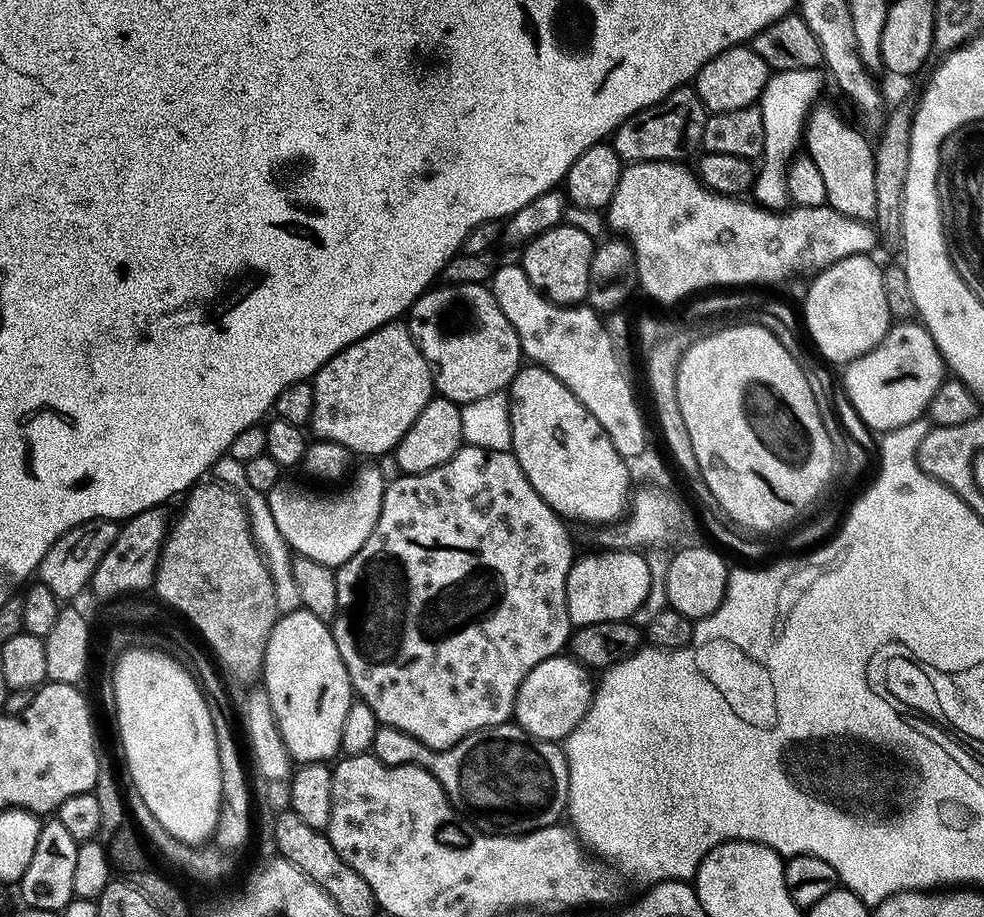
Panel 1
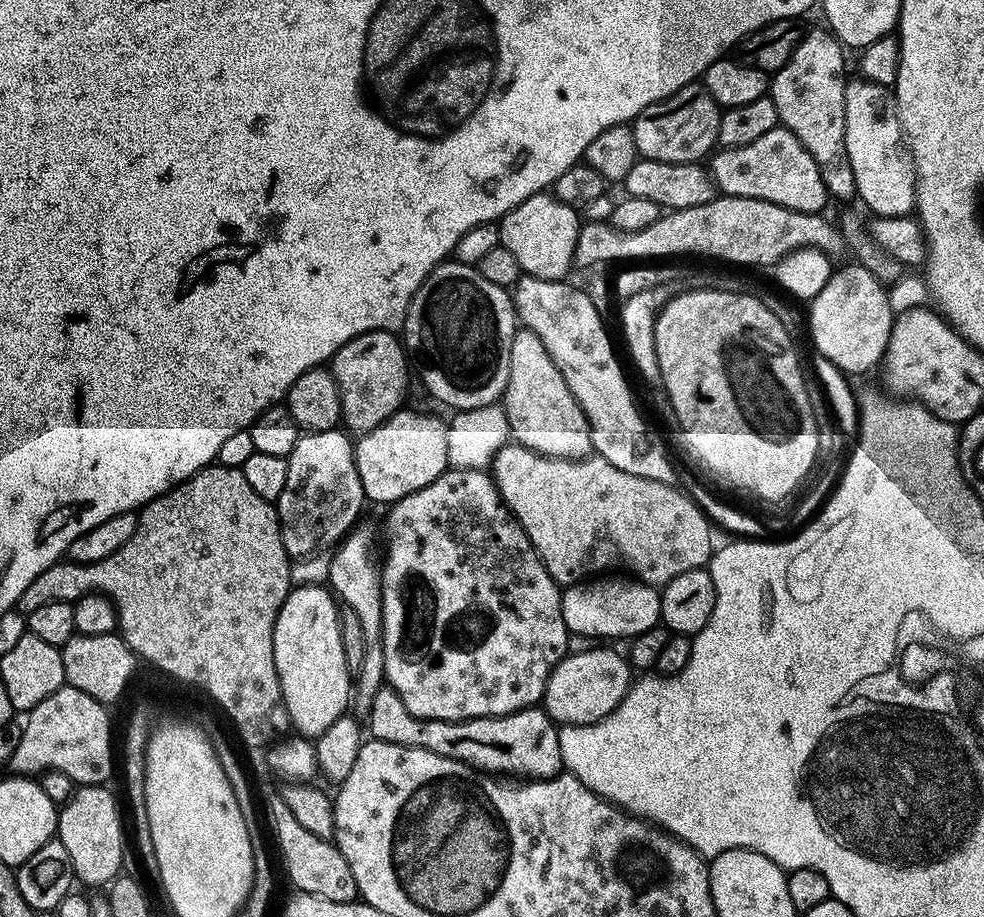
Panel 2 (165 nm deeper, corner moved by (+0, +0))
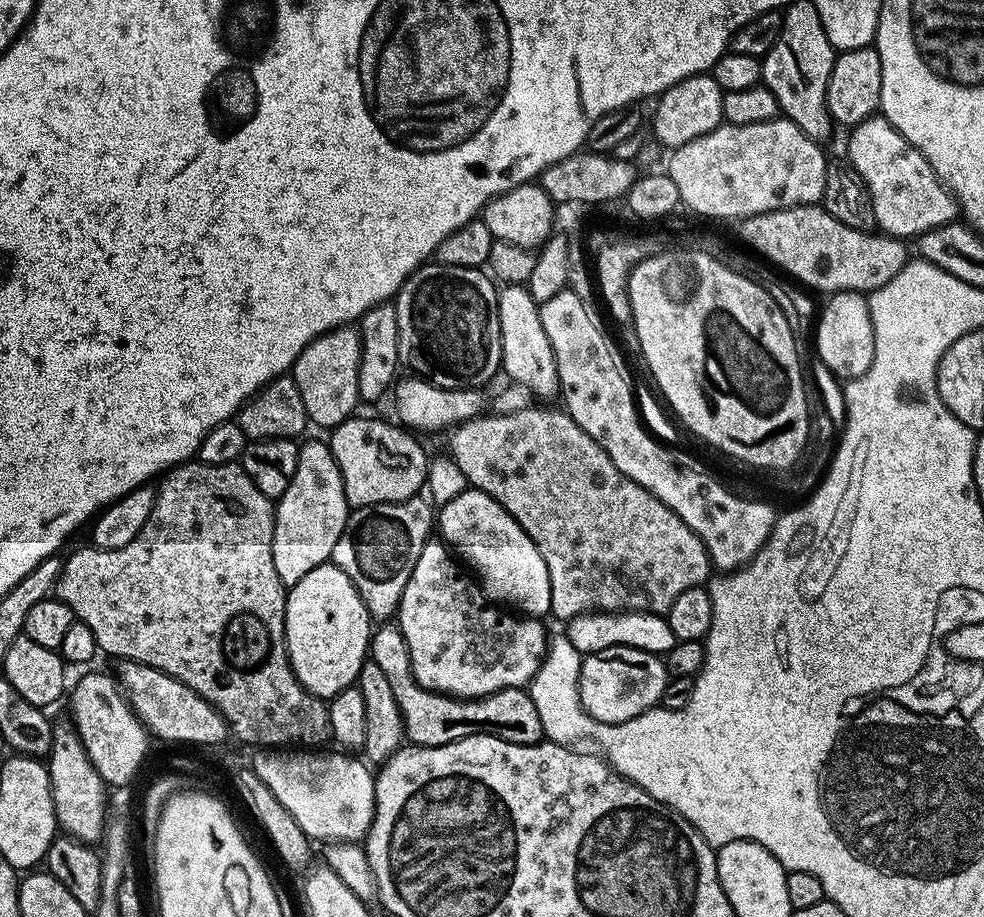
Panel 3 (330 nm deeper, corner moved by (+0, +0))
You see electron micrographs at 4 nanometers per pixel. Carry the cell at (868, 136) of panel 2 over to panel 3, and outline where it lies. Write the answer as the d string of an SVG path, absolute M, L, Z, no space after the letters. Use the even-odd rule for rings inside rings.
M883 114L867 116L849 132L847 159L866 182L881 233L919 238L923 232L957 219L956 197L940 183L928 159Z

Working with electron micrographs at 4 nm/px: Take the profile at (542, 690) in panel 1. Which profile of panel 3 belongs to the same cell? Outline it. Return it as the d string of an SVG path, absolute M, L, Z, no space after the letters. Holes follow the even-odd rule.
M614 646L583 657L577 690L584 709L600 724L621 724L657 707L669 679L668 665L657 653Z

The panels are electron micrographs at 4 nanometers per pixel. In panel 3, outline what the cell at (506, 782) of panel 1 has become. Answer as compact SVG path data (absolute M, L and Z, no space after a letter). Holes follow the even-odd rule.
M381 623L373 631L370 658L390 681L394 702L398 702L398 710L404 719L404 735L413 745L437 748L471 736L497 736L515 744L538 744L545 739L542 718L538 718L531 691L524 688L503 688L489 696L475 698L446 696L423 688L414 678L406 638L402 638L395 623Z

